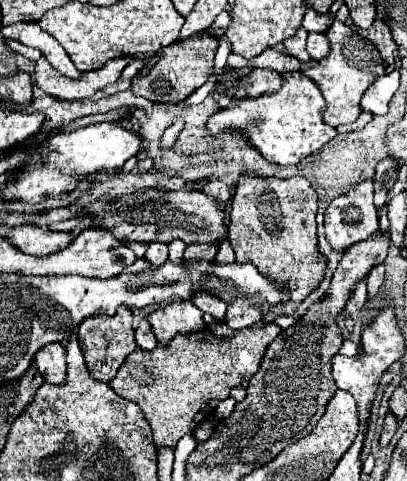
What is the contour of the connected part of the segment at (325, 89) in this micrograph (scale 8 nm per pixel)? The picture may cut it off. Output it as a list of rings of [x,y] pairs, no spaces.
[[[334,19],[330,29],[326,31],[326,37],[330,41],[330,55],[326,59],[322,59],[318,67],[304,71],[304,75],[314,79],[314,83],[320,87],[320,91],[328,103],[324,121],[332,127],[338,127],[344,123],[352,123],[362,113],[362,109],[360,109],[362,93],[374,81],[374,77],[384,75],[386,69],[382,65],[382,59],[380,59],[380,53],[376,51],[376,47],[370,41],[366,41],[364,37],[360,37],[346,23]]]

